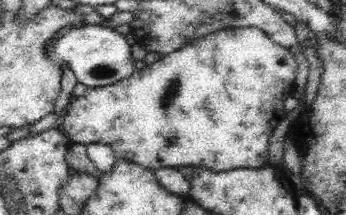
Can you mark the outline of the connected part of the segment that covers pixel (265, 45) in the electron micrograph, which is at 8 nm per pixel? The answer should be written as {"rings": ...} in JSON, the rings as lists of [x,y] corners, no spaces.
{"rings":[[[238,28],[220,30],[206,37],[201,37],[191,44],[185,45],[182,49],[162,56],[158,61],[145,65],[140,70],[134,70],[130,77],[117,81],[116,83],[97,88],[87,88],[82,96],[70,103],[64,111],[63,133],[70,144],[82,143],[103,143],[109,145],[118,160],[126,160],[144,169],[152,171],[162,167],[192,167],[202,165],[214,172],[228,172],[232,169],[257,169],[268,164],[266,149],[270,143],[270,136],[275,127],[286,116],[284,101],[290,97],[294,89],[294,77],[296,77],[296,58],[289,49],[278,45],[271,40],[262,30],[258,28]]]}

